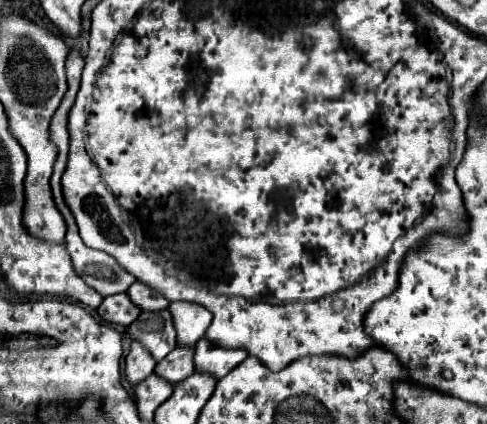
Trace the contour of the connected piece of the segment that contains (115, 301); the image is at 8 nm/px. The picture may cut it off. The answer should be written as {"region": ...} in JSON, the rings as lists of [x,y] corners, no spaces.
{"region":[[[126,293],[104,297],[102,305],[98,307],[98,315],[104,321],[118,323],[124,327],[128,327],[138,317],[138,313],[140,313],[140,309],[130,301],[130,297],[126,297]]]}

